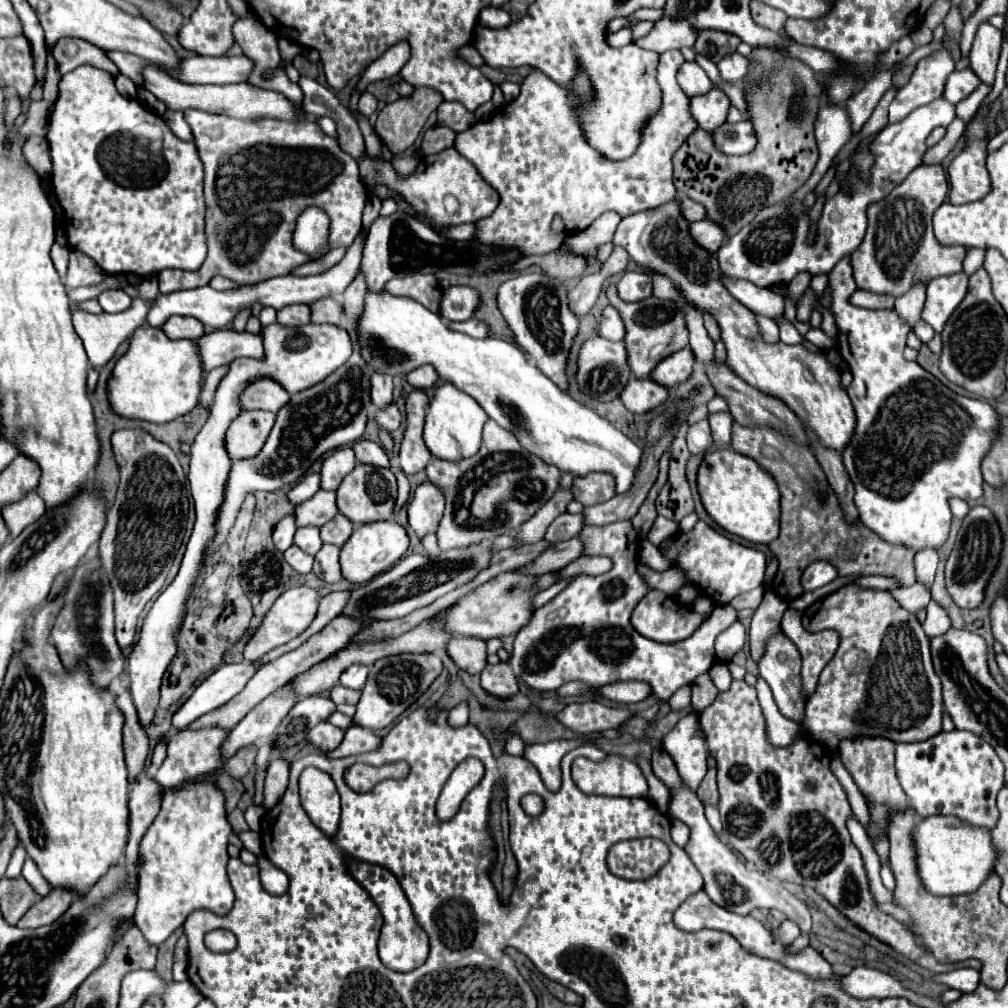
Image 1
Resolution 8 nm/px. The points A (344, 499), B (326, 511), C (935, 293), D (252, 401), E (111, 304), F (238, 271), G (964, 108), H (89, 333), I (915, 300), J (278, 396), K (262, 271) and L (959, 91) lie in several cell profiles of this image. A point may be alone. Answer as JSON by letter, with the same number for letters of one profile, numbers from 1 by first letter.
{"A":1,"B":2,"C":3,"D":4,"E":5,"F":6,"G":7,"H":8,"I":9,"J":4,"K":6,"L":10}

